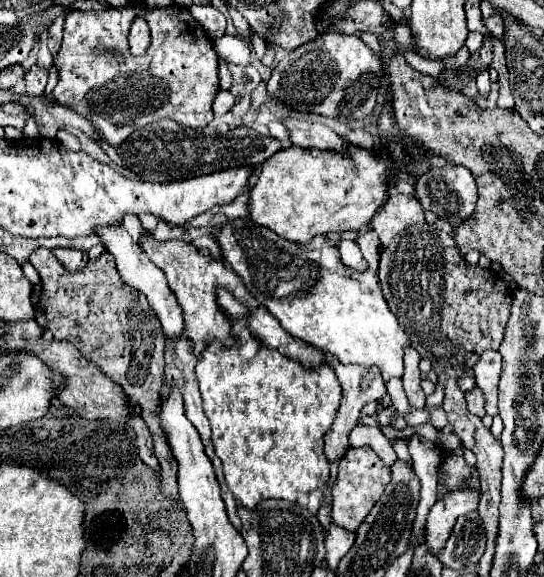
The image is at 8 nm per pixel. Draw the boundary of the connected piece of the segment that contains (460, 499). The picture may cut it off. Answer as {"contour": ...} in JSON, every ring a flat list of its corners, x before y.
{"contour":[[459,489,459,491,449,491,445,499,437,501,431,507,431,513,429,513,427,525,425,525,425,529,427,529,425,539,427,539,427,547,429,547,431,555,439,557,457,517,475,511,477,505,479,505,479,493]]}

